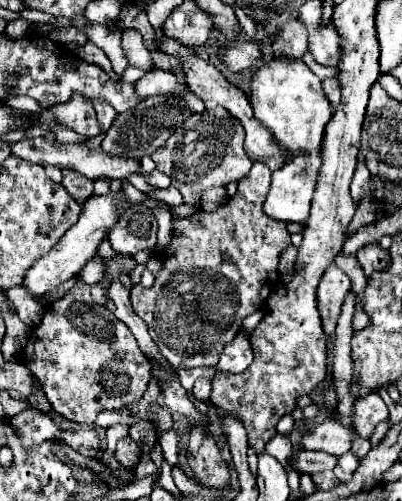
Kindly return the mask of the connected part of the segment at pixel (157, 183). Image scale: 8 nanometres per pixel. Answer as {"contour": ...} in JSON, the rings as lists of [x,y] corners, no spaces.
{"contour":[[[153,171],[153,173],[149,173],[149,175],[143,175],[145,177],[145,181],[153,187],[153,189],[163,189],[163,187],[169,187],[169,177],[165,175],[165,173],[161,173],[161,171]]]}

